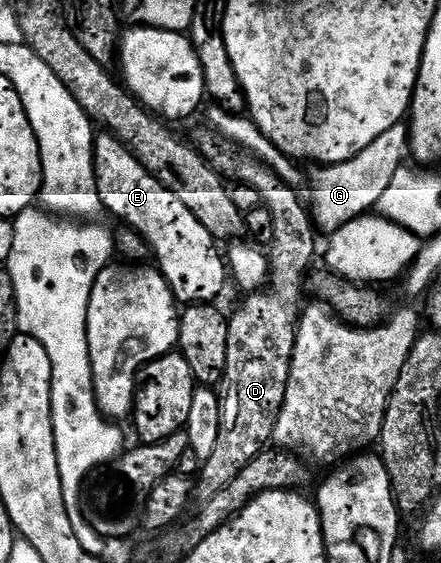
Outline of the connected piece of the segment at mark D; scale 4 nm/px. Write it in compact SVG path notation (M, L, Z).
M206 128L197 136L195 141L196 149L206 158L213 169L226 179L234 178L234 183L250 186L259 192L264 209L271 212L271 220L275 220L275 236L273 245L267 254L269 263L269 280L267 285L248 295L249 298L234 314L228 315L229 327L227 328L227 368L219 383L219 397L221 399L221 415L219 416L219 441L215 443L215 449L211 456L203 459L201 473L195 482L196 497L201 500L208 500L215 496L223 488L255 460L262 450L270 445L273 437L273 429L277 423L279 412L283 408L283 400L287 396L287 380L291 372L291 360L293 359L293 349L297 339L297 323L301 317L303 301L301 302L301 284L310 273L309 265L313 262L313 257L318 257L319 246L313 239L315 227L312 222L307 206L301 203L298 191L287 185L274 170L265 165L264 162L253 157L247 150L242 150L240 146L229 143L220 134L212 129Z

